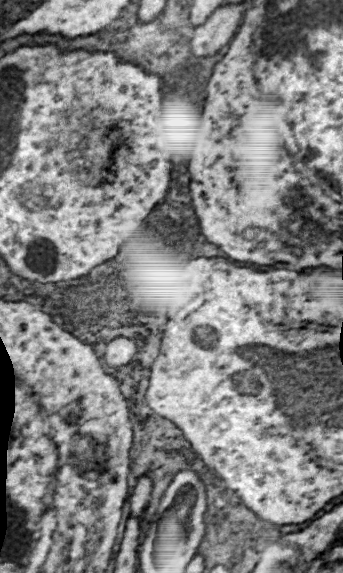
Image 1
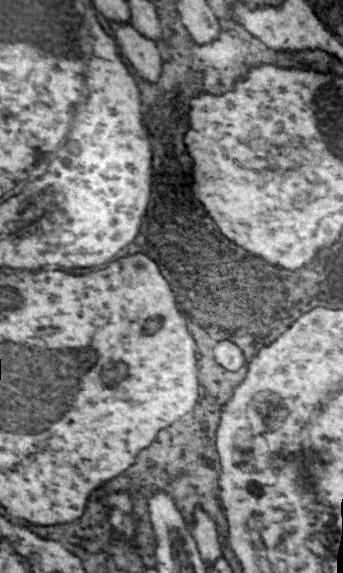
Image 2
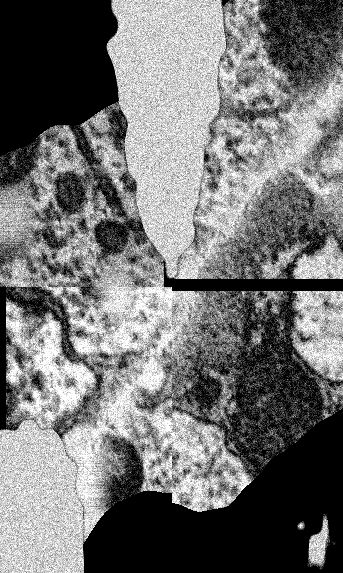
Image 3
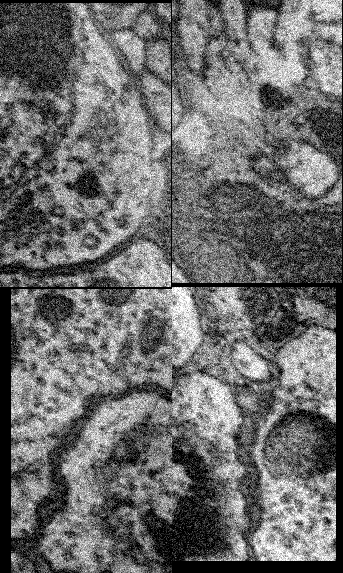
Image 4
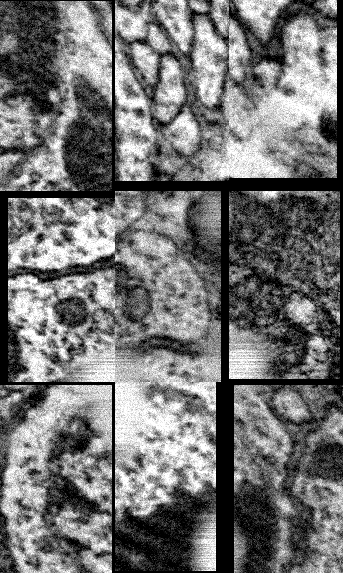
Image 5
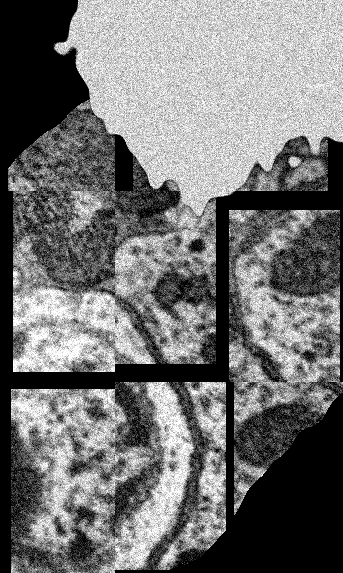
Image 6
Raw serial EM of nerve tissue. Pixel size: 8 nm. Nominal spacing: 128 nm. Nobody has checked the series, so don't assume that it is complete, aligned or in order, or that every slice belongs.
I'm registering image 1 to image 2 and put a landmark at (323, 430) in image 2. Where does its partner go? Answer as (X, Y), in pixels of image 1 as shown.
(19, 430)

